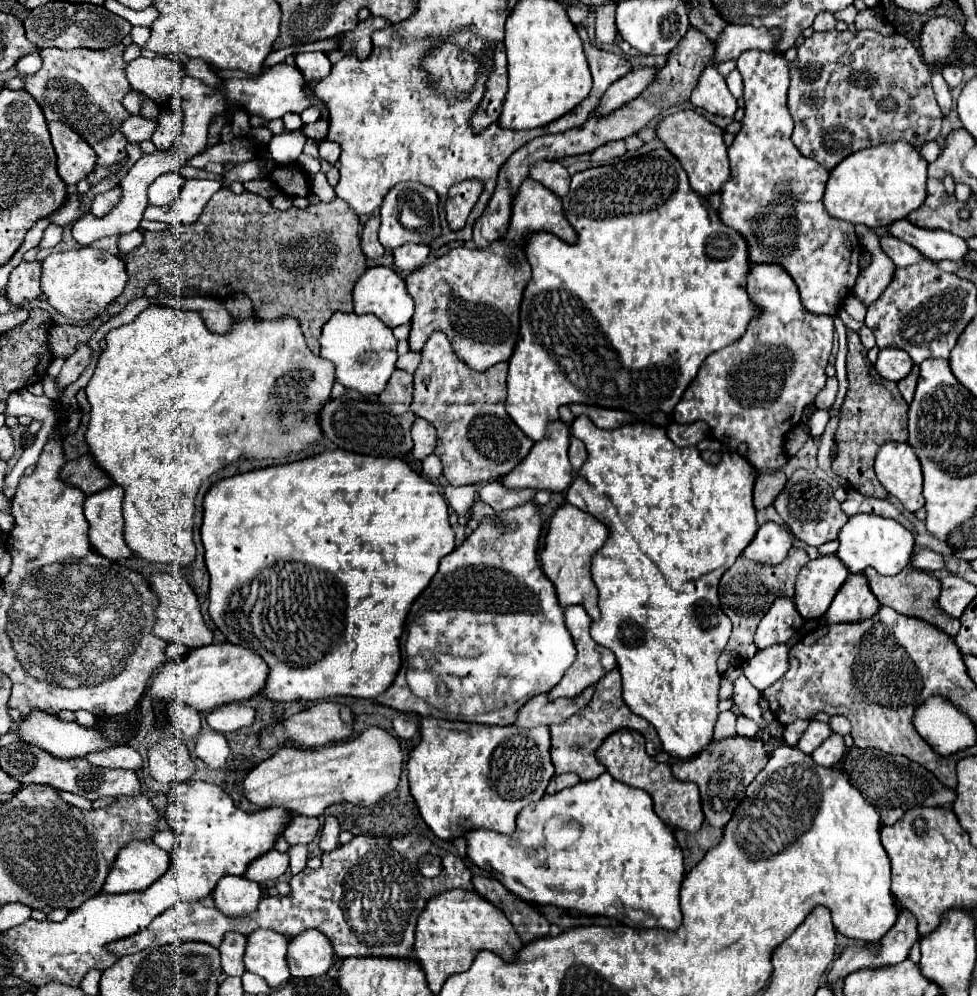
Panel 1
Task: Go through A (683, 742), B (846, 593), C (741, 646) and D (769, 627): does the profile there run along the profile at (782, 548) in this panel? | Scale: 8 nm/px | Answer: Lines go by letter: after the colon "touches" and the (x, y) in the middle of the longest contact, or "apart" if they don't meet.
A: touches (751, 540)
B: apart
C: touches (765, 564)
D: apart

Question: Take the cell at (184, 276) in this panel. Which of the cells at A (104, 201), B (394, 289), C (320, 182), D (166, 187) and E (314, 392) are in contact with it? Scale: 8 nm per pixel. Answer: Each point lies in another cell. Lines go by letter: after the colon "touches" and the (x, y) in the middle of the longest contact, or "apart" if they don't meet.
A: apart
B: touches (353, 288)
C: touches (327, 201)
D: apart
E: touches (300, 326)

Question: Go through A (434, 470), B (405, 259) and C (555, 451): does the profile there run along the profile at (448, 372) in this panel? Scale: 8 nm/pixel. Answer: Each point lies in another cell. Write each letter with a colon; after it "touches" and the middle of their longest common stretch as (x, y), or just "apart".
A: touches (440, 462)
B: apart
C: touches (519, 463)

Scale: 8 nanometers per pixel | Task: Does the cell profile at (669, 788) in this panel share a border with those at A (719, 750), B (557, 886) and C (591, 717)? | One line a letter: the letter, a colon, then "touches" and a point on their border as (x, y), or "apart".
A: touches (697, 787)
B: touches (647, 793)
C: touches (616, 731)

